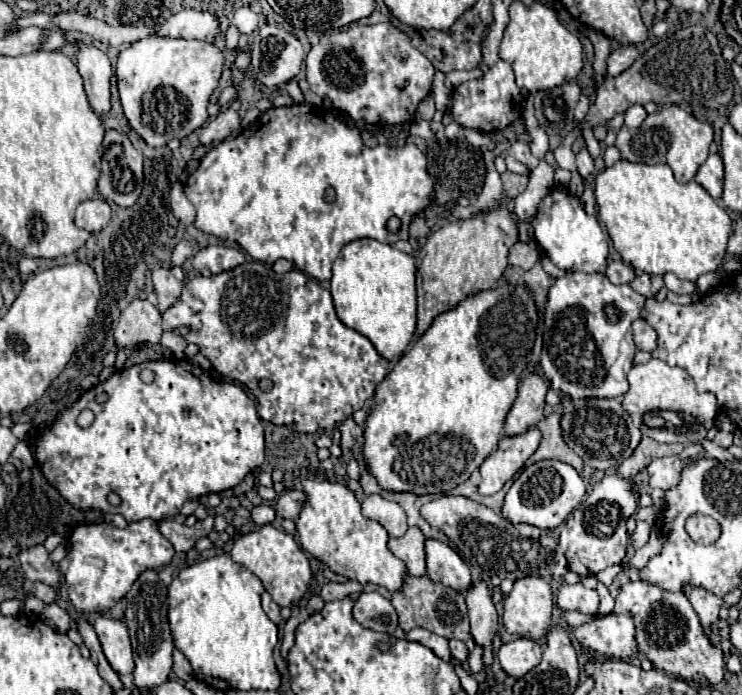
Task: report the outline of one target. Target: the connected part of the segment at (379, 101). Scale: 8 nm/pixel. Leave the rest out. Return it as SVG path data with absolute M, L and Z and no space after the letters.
M352 24L328 32L320 38L316 46L310 48L306 56L306 78L310 88L320 98L332 100L334 108L348 112L354 122L368 122L368 124L404 124L414 120L418 104L432 90L434 72L436 70L432 62L424 54L420 54L412 46L410 38L392 24L374 24L374 26Z

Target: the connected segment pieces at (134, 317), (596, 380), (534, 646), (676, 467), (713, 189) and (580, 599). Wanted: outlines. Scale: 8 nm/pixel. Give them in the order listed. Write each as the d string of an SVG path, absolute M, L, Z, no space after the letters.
M134 300L120 314L120 322L114 330L118 346L136 348L140 344L158 344L162 336L162 318L156 306L148 300Z
M568 272L548 288L544 316L542 370L550 386L578 398L618 398L628 390L626 370L634 360L632 322L646 298L630 284L616 286L604 274Z
M518 638L514 642L502 644L498 652L500 666L506 670L506 674L514 678L522 678L526 672L538 666L542 660L542 646L536 640L530 638Z
M664 456L664 458L652 460L650 466L646 468L650 474L650 488L660 488L666 492L678 486L684 466L686 466L684 460L678 456Z
M720 154L708 156L708 160L700 166L698 174L694 180L714 198L720 200L722 196L722 182L724 182L724 168L722 168L722 158Z
M580 582L570 586L570 584L562 584L558 588L558 606L562 610L576 610L582 614L598 614L598 594L596 590L588 590L584 588Z

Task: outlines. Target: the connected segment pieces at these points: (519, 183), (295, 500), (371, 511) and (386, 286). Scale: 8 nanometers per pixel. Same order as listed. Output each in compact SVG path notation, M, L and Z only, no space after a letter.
M504 172L502 174L502 182L504 182L504 190L510 198L516 198L520 192L524 192L528 176L520 176L520 174L512 174L512 172Z
M284 490L276 502L274 502L274 510L278 516L282 518L298 518L300 512L300 504L304 502L304 492L302 490Z
M380 494L366 496L366 500L362 502L362 514L380 522L392 538L400 538L408 530L406 512L396 502L384 500Z
M360 238L350 244L346 244L332 266L332 300L338 318L352 330L364 334L384 356L386 360L392 360L394 356L400 356L404 348L412 342L412 334L416 330L416 266L412 256L396 250L390 244L382 244L372 238Z

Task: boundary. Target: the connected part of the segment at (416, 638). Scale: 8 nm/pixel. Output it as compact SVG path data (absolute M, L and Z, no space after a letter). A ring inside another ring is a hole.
M414 628L406 634L406 640L412 640L412 642L418 642L426 648L430 648L438 658L442 658L444 662L452 662L452 654L450 654L450 648L448 648L448 640L430 632L430 630L424 630L424 628Z

